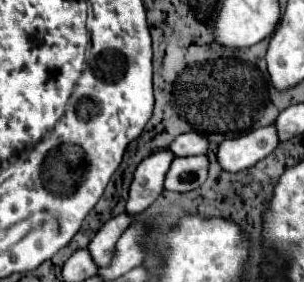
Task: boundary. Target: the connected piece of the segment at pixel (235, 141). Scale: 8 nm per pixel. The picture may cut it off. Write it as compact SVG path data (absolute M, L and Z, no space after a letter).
M273 125L259 127L255 131L225 139L219 145L217 161L225 171L243 171L273 153L273 149L279 145L279 135Z

